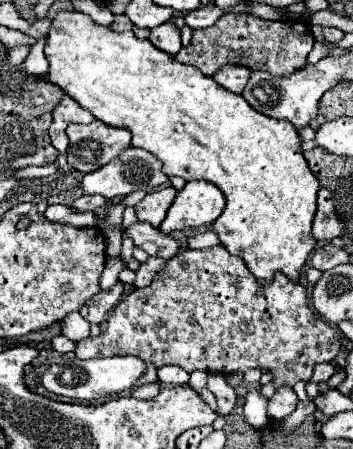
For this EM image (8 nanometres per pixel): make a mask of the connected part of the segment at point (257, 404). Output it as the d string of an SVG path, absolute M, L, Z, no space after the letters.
M258 390L248 392L246 404L244 404L244 418L256 430L264 428L270 422L270 418L266 416L266 404L268 404L268 400L264 396L260 396Z

